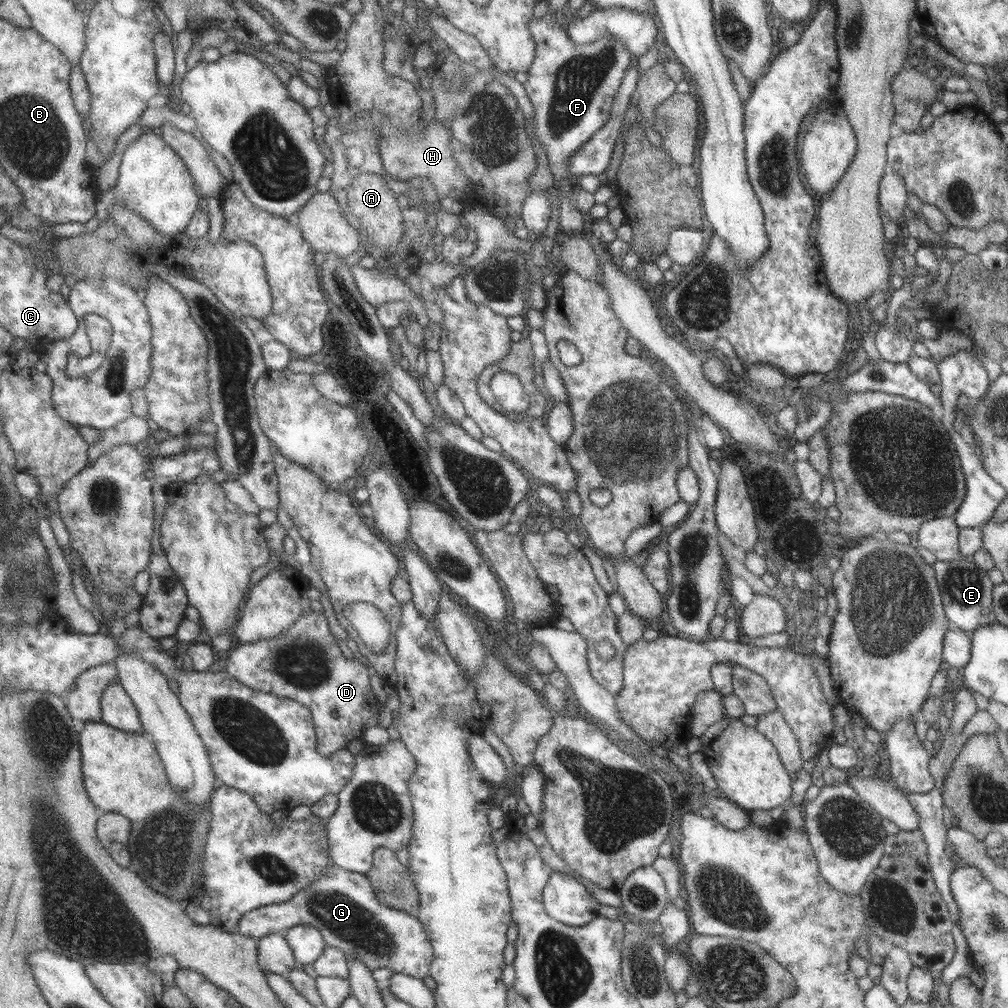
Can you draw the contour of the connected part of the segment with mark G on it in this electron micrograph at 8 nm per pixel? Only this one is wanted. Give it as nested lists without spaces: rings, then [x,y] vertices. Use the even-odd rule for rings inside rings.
[[[329,860],[329,866],[321,877],[289,902],[271,904],[246,913],[239,921],[238,932],[261,939],[271,933],[286,935],[297,925],[311,925],[321,930],[328,946],[340,948],[349,960],[361,959],[373,970],[388,968],[420,979],[431,974],[435,962],[434,944],[418,916],[391,908],[379,900],[368,874],[345,870]]]

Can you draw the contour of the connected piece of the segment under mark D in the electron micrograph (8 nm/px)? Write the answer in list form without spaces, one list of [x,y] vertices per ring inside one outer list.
[[[309,611],[271,639],[239,644],[230,652],[225,667],[231,676],[249,688],[307,705],[316,726],[318,752],[323,757],[331,757],[347,748],[351,740],[363,739],[365,731],[377,726],[381,716],[371,686],[372,667],[345,658],[337,641],[325,614]]]

